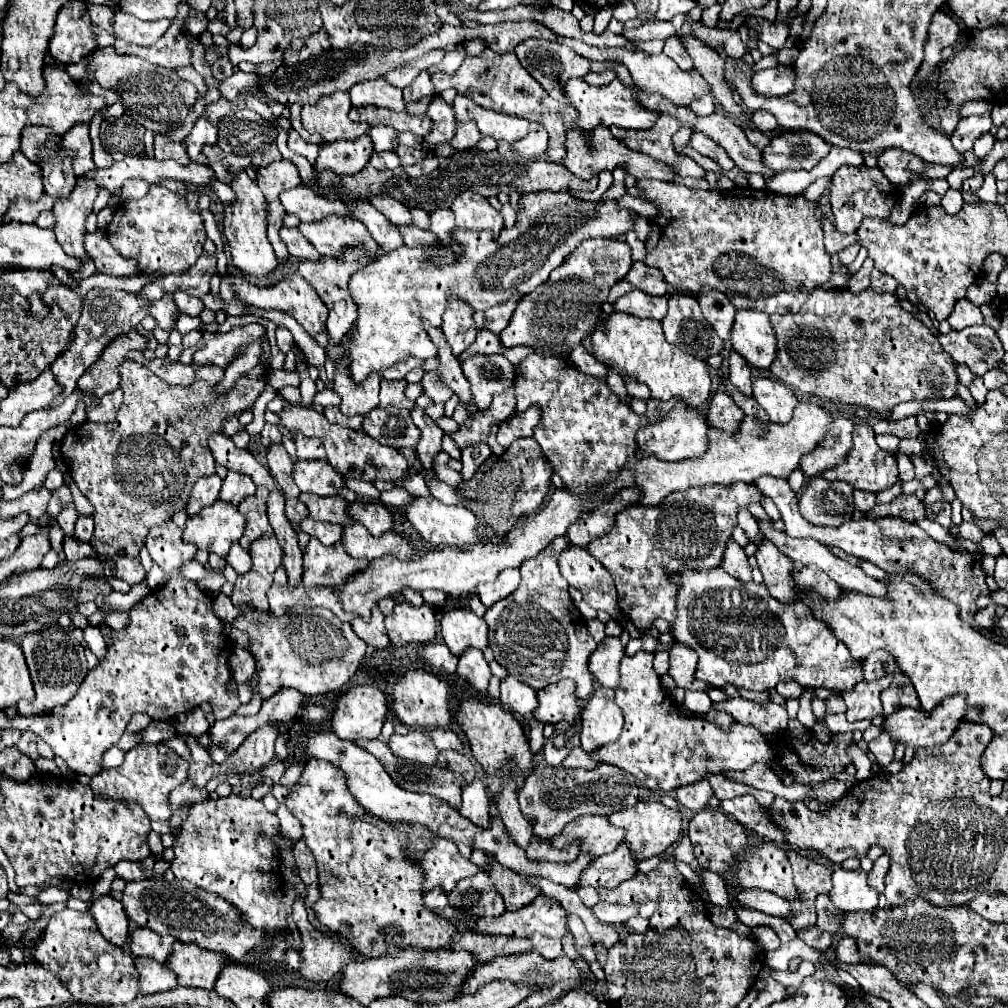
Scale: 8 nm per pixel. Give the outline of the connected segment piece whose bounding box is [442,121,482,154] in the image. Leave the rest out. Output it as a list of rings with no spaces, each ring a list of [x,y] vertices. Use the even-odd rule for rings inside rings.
[[[474,121],[458,122],[458,124],[456,124],[456,134],[454,134],[454,138],[444,146],[442,154],[446,154],[446,152],[450,154],[450,152],[474,148],[480,138],[482,138],[482,134],[478,132],[478,126]]]

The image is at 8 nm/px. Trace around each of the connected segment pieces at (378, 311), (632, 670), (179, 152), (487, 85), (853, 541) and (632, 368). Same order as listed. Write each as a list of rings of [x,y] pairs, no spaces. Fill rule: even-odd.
[[[540,190],[540,192],[528,192],[520,196],[518,208],[516,208],[516,224],[514,228],[502,228],[498,238],[492,238],[490,232],[470,232],[456,228],[452,232],[452,240],[460,246],[460,254],[452,250],[452,246],[440,244],[430,248],[410,248],[400,246],[394,252],[386,252],[374,262],[370,262],[364,270],[354,272],[350,278],[350,292],[354,302],[358,304],[358,322],[354,332],[354,342],[350,346],[350,360],[352,360],[352,378],[356,382],[364,380],[370,372],[380,372],[396,362],[406,362],[408,358],[420,358],[430,360],[438,354],[438,346],[430,340],[428,332],[424,330],[424,320],[428,320],[434,328],[442,328],[442,316],[448,310],[450,302],[448,296],[456,296],[462,302],[466,302],[474,312],[486,310],[492,306],[504,304],[510,296],[516,294],[530,294],[536,286],[544,284],[548,280],[548,274],[564,264],[564,258],[586,238],[612,238],[620,240],[622,234],[634,228],[634,220],[638,214],[630,208],[622,208],[616,204],[616,200],[578,200],[570,192],[552,192],[552,190]],[[432,256],[454,256],[452,264],[438,266],[434,264]]]
[[[644,650],[622,658],[620,685],[615,690],[615,702],[625,720],[620,738],[594,756],[586,756],[580,748],[574,748],[562,762],[564,768],[596,768],[598,764],[614,764],[636,776],[650,790],[666,794],[702,780],[708,772],[718,774],[724,768],[744,770],[754,762],[772,760],[772,748],[756,728],[732,724],[732,728],[724,732],[718,726],[704,722],[702,716],[688,718],[676,704],[674,696],[662,688],[660,676],[652,668],[652,660],[654,654]]]
[[[156,136],[156,140],[154,140],[154,158],[156,160],[176,160],[178,164],[190,162],[190,158],[180,142],[170,142],[164,136]]]
[[[486,48],[482,54],[474,56],[474,58],[466,58],[462,62],[462,66],[454,72],[454,74],[446,74],[446,72],[436,72],[432,74],[432,82],[436,86],[436,92],[442,92],[446,88],[454,88],[460,94],[470,96],[476,104],[484,106],[484,108],[492,108],[492,110],[500,110],[514,116],[522,116],[526,120],[536,120],[546,124],[548,136],[550,136],[550,144],[548,144],[548,158],[552,162],[562,162],[564,156],[564,140],[566,140],[566,128],[576,126],[574,124],[574,116],[570,116],[570,106],[554,100],[518,62],[514,52],[492,52],[490,48]]]
[[[762,476],[760,480],[754,482],[754,486],[770,496],[774,500],[774,504],[778,506],[782,520],[784,520],[784,532],[788,536],[796,536],[796,538],[816,538],[824,544],[830,546],[838,546],[842,548],[846,554],[854,554],[862,560],[868,560],[876,566],[880,566],[882,570],[890,572],[890,574],[908,574],[914,572],[918,578],[926,580],[930,584],[930,588],[934,588],[936,594],[948,598],[950,602],[960,606],[960,618],[964,622],[972,622],[974,612],[978,610],[978,606],[974,604],[976,596],[980,594],[990,594],[990,588],[986,586],[984,578],[984,570],[980,566],[984,556],[994,556],[998,558],[1002,554],[1002,548],[998,544],[998,540],[992,534],[986,534],[986,538],[982,540],[982,554],[960,554],[960,552],[952,552],[950,548],[946,548],[944,544],[938,544],[936,540],[932,540],[924,530],[920,530],[914,522],[902,522],[900,518],[874,518],[874,520],[850,520],[838,528],[826,528],[826,526],[814,526],[810,524],[806,518],[802,518],[802,514],[798,512],[798,498],[796,494],[790,490],[788,482],[782,478],[774,478],[774,476]]]
[[[614,312],[604,320],[604,330],[596,328],[590,340],[596,360],[620,376],[646,384],[654,400],[670,400],[672,396],[678,396],[688,406],[700,406],[710,394],[710,372],[706,362],[666,342],[658,320],[642,320],[624,312]]]

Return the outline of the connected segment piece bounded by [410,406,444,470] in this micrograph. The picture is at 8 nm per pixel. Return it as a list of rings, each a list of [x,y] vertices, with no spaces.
[[[414,406],[410,410],[410,416],[414,420],[414,424],[420,428],[420,442],[416,446],[418,452],[418,464],[426,470],[430,470],[434,456],[442,450],[440,448],[440,440],[444,436],[442,428],[426,414],[426,410],[422,410],[420,406]]]

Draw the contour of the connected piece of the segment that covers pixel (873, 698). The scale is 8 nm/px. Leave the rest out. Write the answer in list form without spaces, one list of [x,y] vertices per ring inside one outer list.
[[[892,674],[876,680],[876,682],[858,682],[850,692],[842,692],[842,698],[848,706],[846,718],[848,722],[856,720],[872,720],[874,716],[882,714],[880,692],[886,690],[892,682]]]

